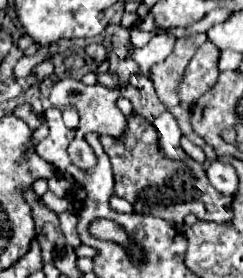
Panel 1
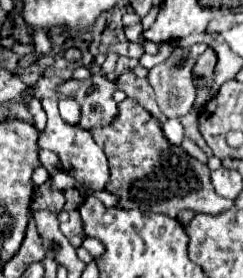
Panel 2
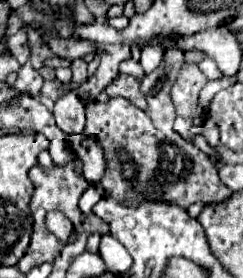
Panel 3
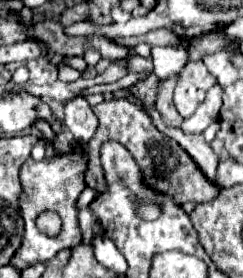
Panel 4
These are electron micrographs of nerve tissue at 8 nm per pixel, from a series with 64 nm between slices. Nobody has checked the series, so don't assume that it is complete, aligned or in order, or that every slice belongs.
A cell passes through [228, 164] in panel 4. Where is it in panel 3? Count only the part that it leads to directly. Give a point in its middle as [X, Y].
[236, 178]

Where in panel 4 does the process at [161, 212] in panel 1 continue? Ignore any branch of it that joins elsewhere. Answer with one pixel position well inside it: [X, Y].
[164, 164]

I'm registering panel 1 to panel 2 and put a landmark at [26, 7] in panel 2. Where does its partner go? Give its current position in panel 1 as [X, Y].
[30, 13]

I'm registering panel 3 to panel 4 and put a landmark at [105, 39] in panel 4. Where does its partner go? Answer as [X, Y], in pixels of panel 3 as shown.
[97, 40]

